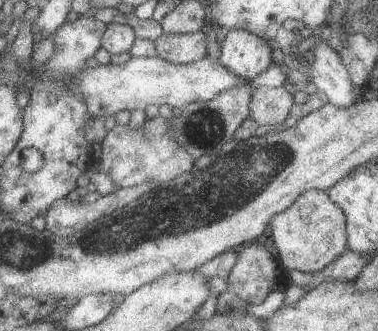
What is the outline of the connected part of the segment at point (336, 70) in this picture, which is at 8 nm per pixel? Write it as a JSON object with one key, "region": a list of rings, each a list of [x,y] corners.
{"region":[[[318,39],[306,45],[312,45],[314,59],[307,63],[307,67],[304,70],[309,77],[309,81],[312,81],[317,89],[326,95],[327,103],[336,107],[348,107],[348,105],[352,105],[357,101],[359,90],[352,85],[349,73],[346,71],[345,65],[338,57],[338,54],[330,46],[326,45],[324,41]]]}

